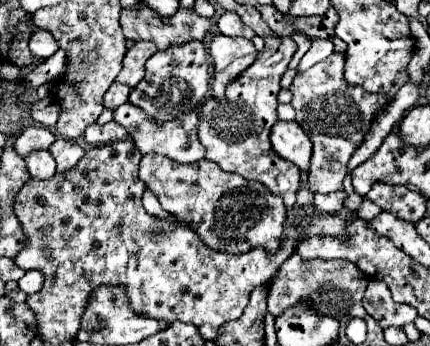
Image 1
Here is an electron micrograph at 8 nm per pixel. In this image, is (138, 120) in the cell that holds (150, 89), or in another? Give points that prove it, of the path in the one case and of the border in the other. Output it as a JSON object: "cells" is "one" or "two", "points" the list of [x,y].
{"cells":"two","points":[[129,102],[143,109],[150,116],[150,119],[157,121],[157,124],[164,124],[166,121],[171,121],[184,113],[195,112]]}

